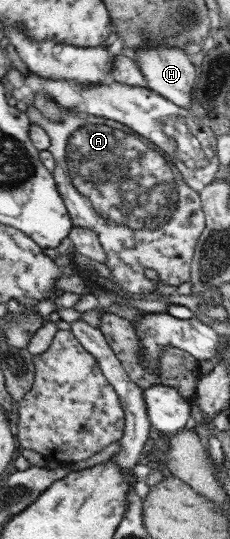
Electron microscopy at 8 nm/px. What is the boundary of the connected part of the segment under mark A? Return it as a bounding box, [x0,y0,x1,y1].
[23,102,206,295]

